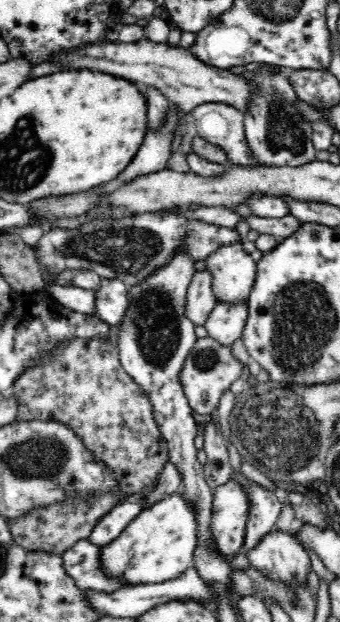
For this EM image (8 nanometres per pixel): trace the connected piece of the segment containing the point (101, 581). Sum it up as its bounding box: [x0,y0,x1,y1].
[60,539,125,593]

